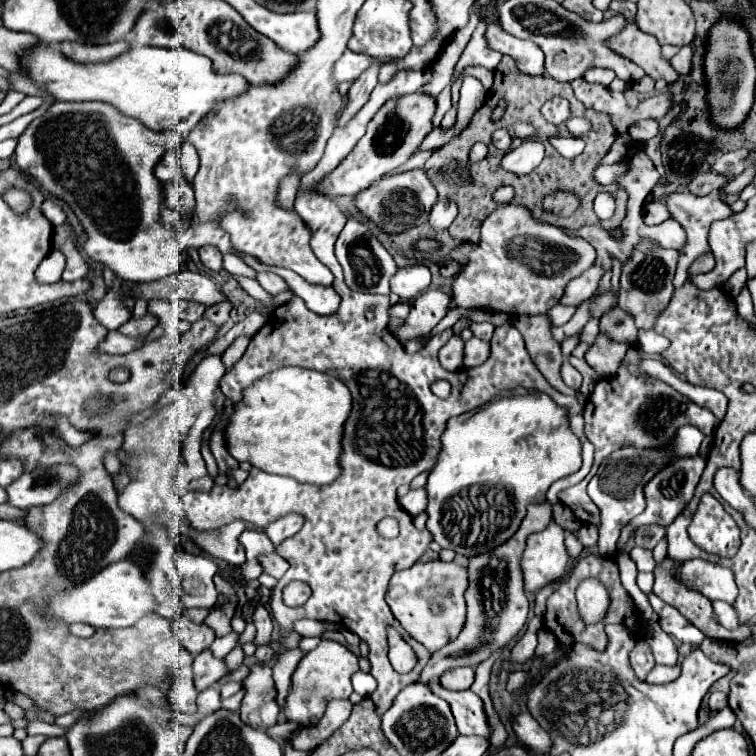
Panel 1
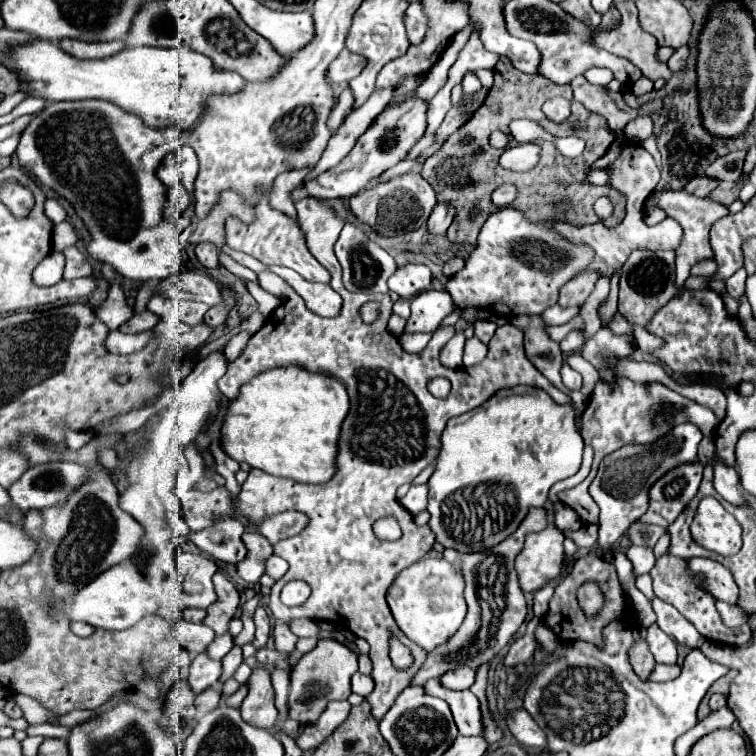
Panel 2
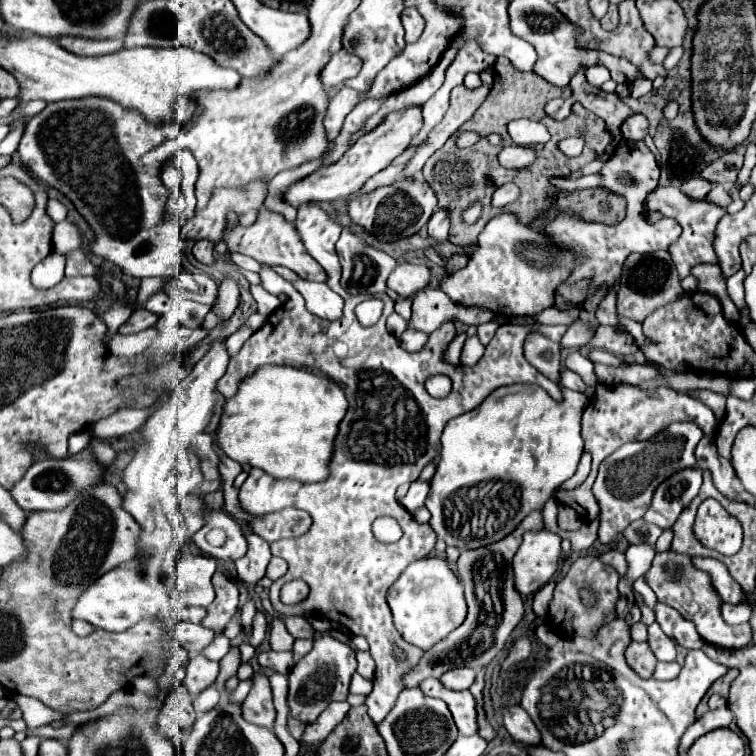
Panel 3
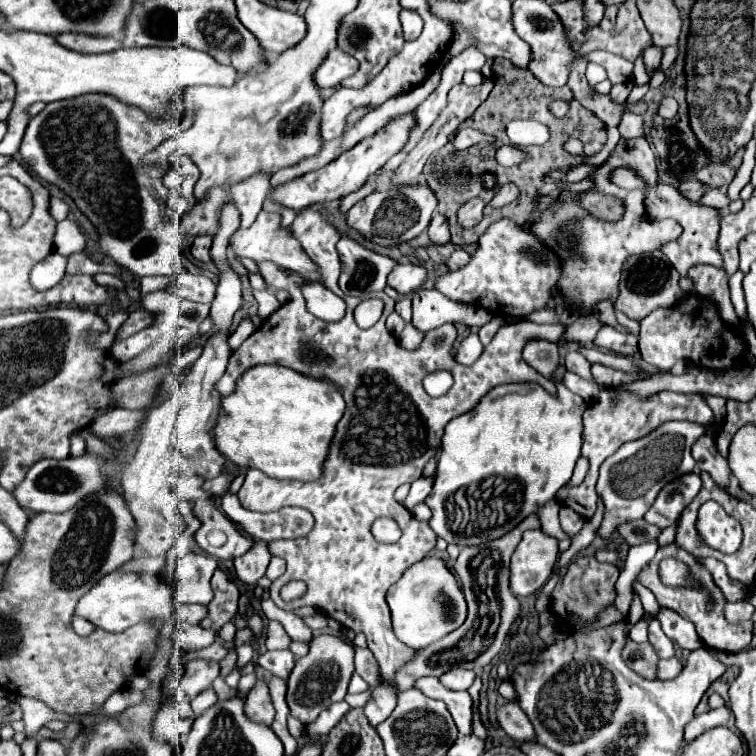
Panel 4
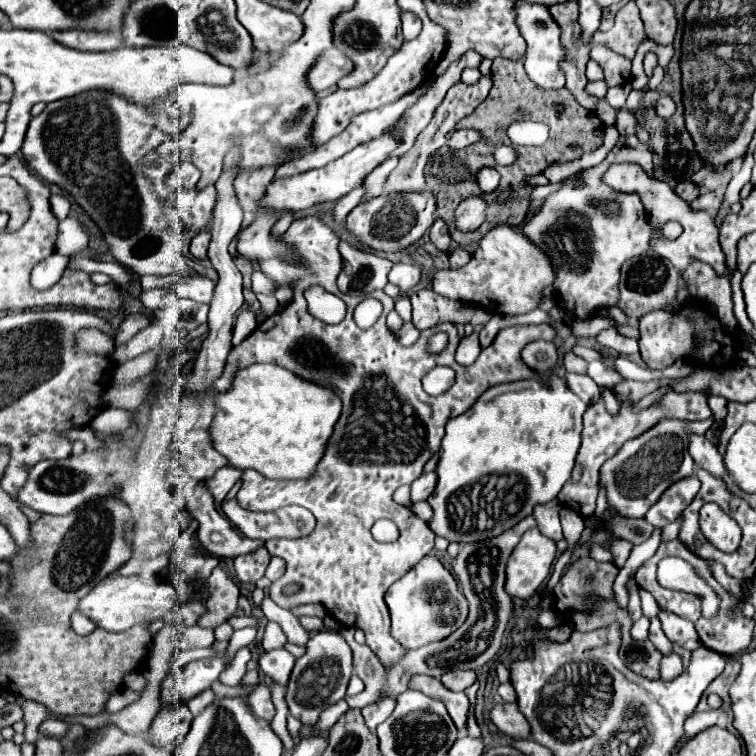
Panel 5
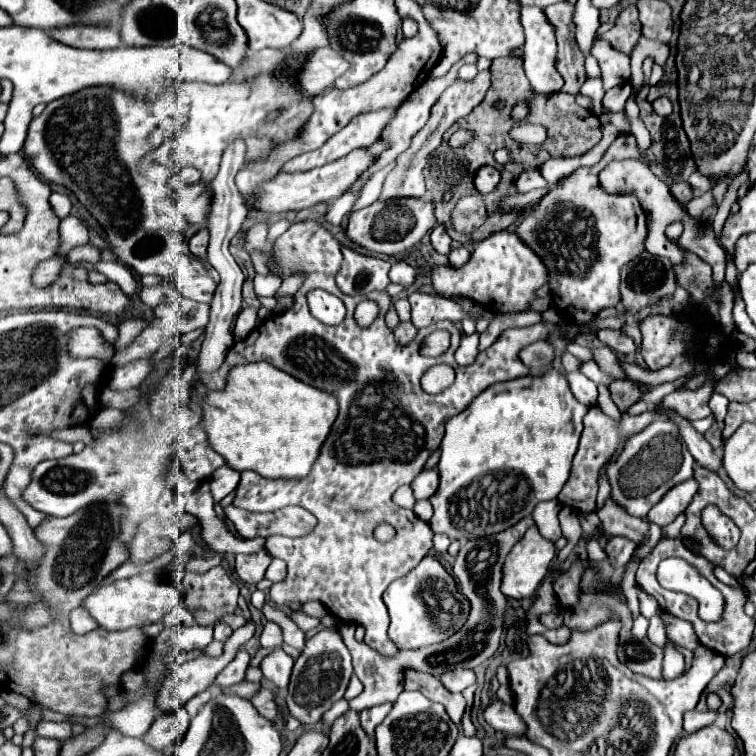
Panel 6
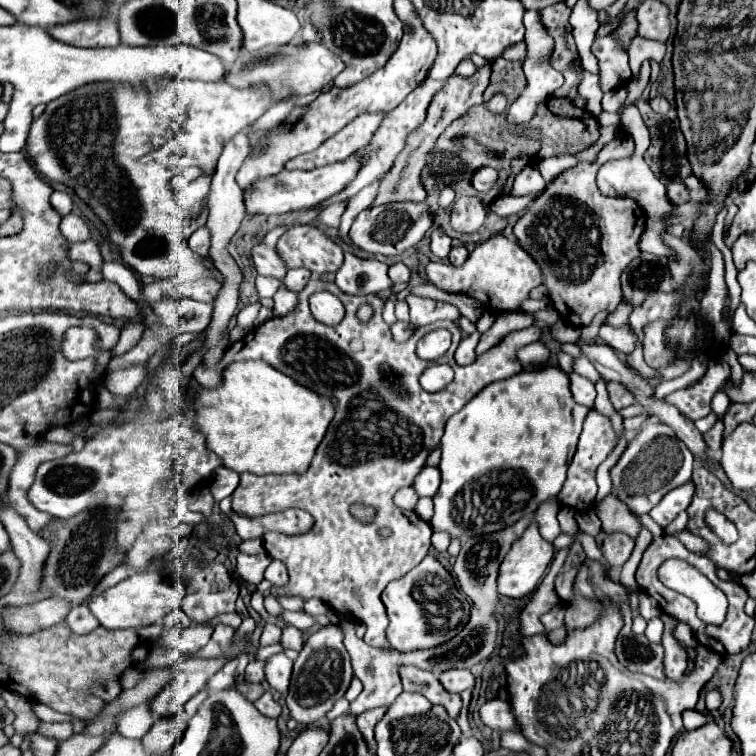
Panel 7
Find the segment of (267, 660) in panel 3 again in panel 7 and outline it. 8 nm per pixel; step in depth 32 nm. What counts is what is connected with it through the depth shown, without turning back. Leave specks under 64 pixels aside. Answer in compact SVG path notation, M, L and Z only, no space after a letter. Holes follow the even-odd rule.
M276 654L276 656L268 658L268 664L266 664L266 682L278 694L286 694L288 692L290 672L292 672L292 662L284 654Z

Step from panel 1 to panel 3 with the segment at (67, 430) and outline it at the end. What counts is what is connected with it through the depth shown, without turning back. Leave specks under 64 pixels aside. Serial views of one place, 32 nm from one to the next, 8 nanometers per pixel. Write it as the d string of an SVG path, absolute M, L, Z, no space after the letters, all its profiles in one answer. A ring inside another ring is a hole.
M76 432L76 434L70 434L70 454L80 454L86 446L88 446L88 432Z

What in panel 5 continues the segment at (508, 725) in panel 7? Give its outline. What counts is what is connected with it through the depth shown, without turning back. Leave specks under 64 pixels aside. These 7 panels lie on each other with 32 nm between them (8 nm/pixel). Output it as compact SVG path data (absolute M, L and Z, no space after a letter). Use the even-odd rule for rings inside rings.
M496 704L488 712L488 718L500 732L508 734L510 738L528 738L530 736L530 726L528 726L526 718L518 712L516 704Z

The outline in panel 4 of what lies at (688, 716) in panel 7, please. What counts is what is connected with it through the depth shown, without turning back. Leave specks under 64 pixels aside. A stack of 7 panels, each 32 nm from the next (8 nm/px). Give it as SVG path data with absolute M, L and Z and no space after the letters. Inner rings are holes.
M718 708L718 710L708 710L704 714L698 714L694 716L688 724L686 724L686 734L684 734L684 740L686 742L692 742L696 736L700 736L702 732L714 728L714 726L720 726L728 720L730 712L726 708Z

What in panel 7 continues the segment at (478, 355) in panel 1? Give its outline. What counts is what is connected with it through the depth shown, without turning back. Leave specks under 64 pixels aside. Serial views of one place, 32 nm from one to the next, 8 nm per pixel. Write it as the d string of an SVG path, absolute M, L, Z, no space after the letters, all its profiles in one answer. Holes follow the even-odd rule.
M474 332L474 334L464 336L464 338L460 340L460 346L458 346L456 354L454 354L454 358L456 358L456 362L458 362L460 366L468 366L468 364L472 364L472 362L476 360L474 348L476 348L476 344L478 344L478 338L480 338L480 332Z

